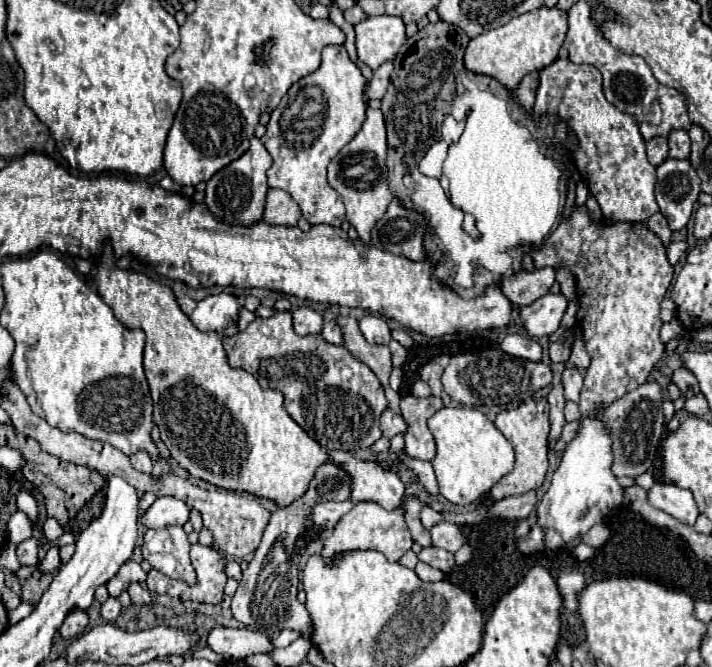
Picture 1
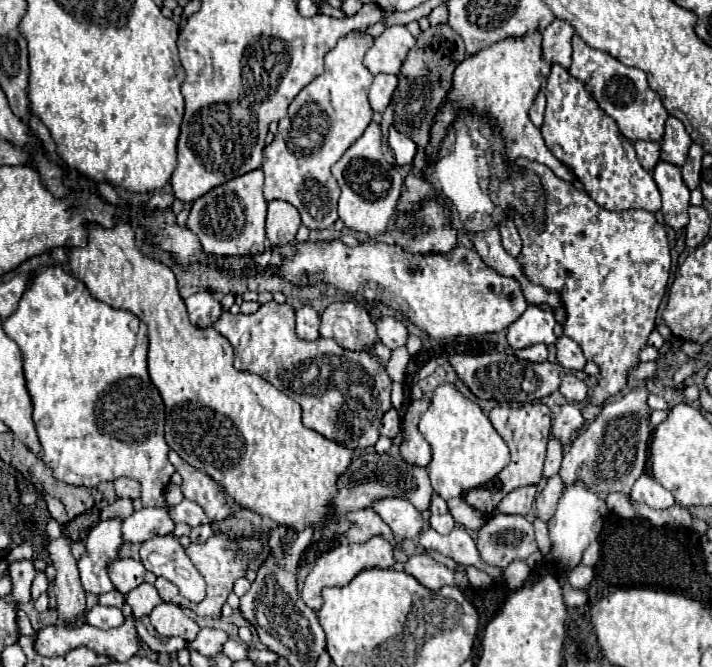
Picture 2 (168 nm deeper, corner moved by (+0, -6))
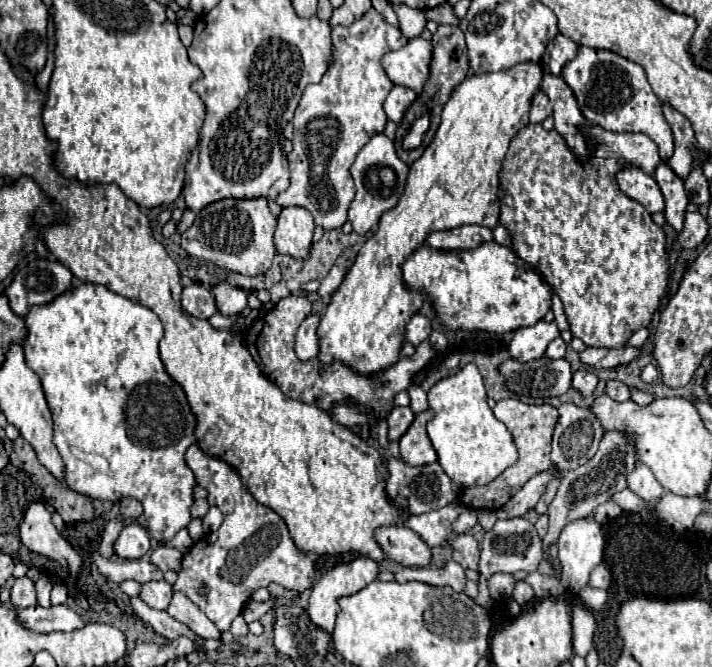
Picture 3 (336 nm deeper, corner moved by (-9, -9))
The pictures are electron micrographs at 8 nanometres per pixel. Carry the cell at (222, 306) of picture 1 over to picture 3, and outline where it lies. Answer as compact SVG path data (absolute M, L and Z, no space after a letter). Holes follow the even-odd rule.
M193 282L191 286L183 286L181 308L185 312L189 312L191 316L205 318L205 320L217 312L215 300L213 300L213 294L211 294L209 286L199 284L199 282Z

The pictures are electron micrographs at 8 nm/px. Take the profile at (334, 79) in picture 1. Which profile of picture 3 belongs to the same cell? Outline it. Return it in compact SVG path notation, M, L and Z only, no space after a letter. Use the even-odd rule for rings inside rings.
M369 8L367 14L363 14L359 20L355 20L349 26L335 26L331 30L331 66L323 74L319 84L309 84L303 92L303 98L295 110L293 126L293 152L287 156L289 160L289 174L291 174L291 186L277 196L279 206L301 206L307 208L317 226L323 226L325 230L341 228L347 222L347 210L349 204L355 198L355 184L349 174L349 168L357 156L357 152L371 140L371 136L383 132L387 118L383 112L383 102L391 88L395 86L389 76L385 74L381 66L383 54L391 50L399 50L407 44L407 38L401 34L399 28L385 22L383 14L379 14L375 8Z

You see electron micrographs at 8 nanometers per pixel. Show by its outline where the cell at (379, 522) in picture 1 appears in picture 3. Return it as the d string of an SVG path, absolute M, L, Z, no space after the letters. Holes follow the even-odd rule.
M359 556L359 558L351 560L349 564L339 564L339 566L335 566L333 570L329 570L329 572L313 586L313 590L311 590L309 608L307 608L309 620L311 620L317 628L321 628L321 630L325 630L327 634L331 634L333 628L335 628L335 618L337 618L337 614L339 614L339 604L337 604L337 600L339 600L341 596L351 596L351 594L363 590L367 584L371 584L371 582L377 578L377 572L379 572L379 564L377 564L375 560L371 560L371 558L365 558L365 556Z

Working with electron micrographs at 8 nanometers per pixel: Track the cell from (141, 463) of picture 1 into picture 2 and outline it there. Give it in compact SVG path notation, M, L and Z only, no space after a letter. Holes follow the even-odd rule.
M120 477L114 481L114 489L118 497L128 497L128 499L136 499L140 497L140 481L132 479L132 477Z

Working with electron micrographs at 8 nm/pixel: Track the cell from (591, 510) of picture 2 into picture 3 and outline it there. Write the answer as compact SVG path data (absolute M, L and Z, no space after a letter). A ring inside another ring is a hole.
M581 518L567 524L559 536L559 562L561 562L561 584L577 594L587 586L589 574L603 560L603 534L601 526L593 518Z

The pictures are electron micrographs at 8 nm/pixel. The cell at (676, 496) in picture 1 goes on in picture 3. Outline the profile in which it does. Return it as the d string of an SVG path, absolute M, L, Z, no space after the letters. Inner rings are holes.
M639 462L635 464L635 470L629 472L629 476L627 476L627 488L633 490L635 494L639 494L647 502L659 500L663 496L663 488L661 488L661 484L657 484L653 472Z

